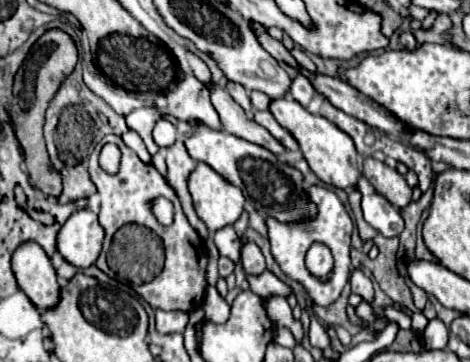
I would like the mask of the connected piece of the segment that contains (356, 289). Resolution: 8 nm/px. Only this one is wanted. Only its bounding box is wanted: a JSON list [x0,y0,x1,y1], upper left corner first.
[350,270,374,304]

